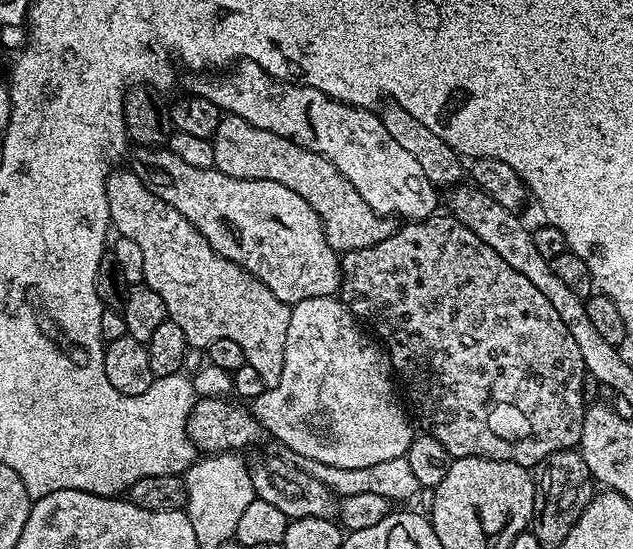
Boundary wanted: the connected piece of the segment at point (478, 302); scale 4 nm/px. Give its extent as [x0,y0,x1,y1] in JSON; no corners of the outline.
[340,213,588,469]

